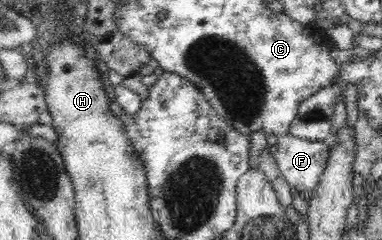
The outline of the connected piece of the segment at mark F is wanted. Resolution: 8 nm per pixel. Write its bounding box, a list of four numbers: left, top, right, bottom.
[274,134,331,202]

